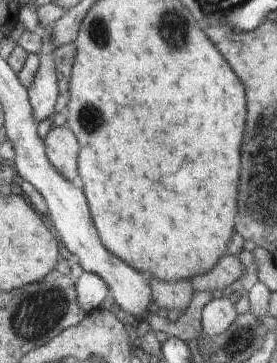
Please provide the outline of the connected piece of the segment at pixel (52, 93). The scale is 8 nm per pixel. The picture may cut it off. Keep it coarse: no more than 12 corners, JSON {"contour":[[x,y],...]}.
{"contour":[[53,23],[38,28],[39,68],[27,88],[35,124],[55,115],[59,98]]}

